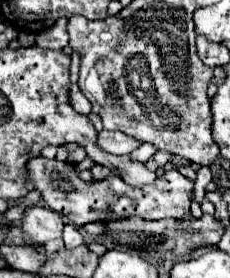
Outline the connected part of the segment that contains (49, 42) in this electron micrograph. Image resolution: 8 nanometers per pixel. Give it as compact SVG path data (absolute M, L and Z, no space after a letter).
M60 18L52 28L38 32L38 34L36 34L36 46L42 46L42 48L54 48L54 50L66 48L68 42L70 42L66 24L68 24L66 18Z

